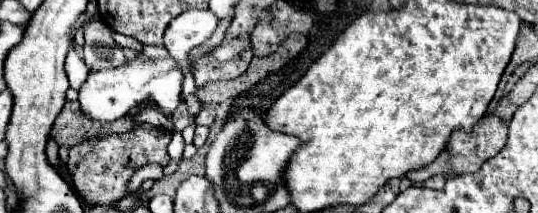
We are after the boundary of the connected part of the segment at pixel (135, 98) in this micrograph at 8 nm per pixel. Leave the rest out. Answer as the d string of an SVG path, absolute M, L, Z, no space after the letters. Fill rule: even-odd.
M139 52L137 58L129 60L127 64L123 64L119 68L91 72L87 82L79 90L79 104L81 104L81 110L89 118L111 122L111 120L125 116L135 106L139 106L147 100L153 100L163 112L167 112L167 118L171 118L171 114L175 112L175 108L179 106L179 100L181 100L183 78L185 78L185 74L179 66L179 60L175 60L173 56L153 60L153 58L147 58L143 52Z

